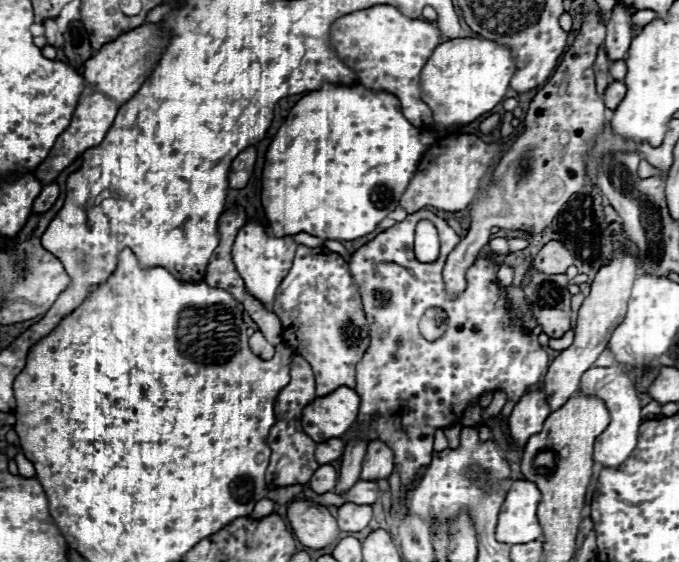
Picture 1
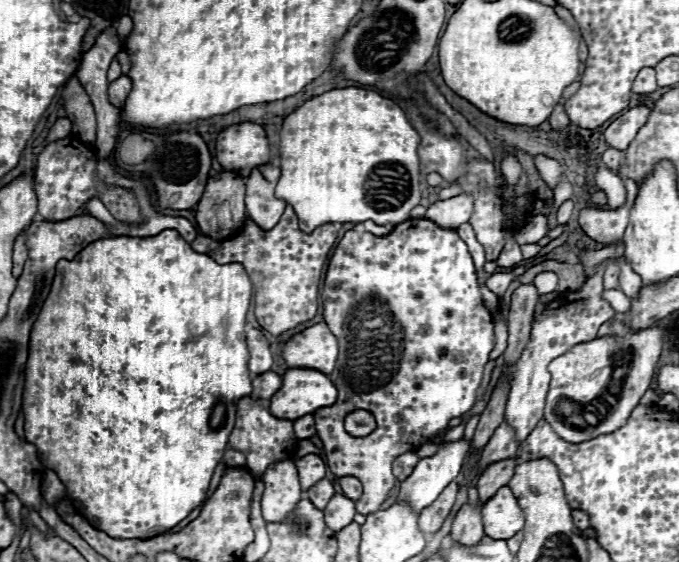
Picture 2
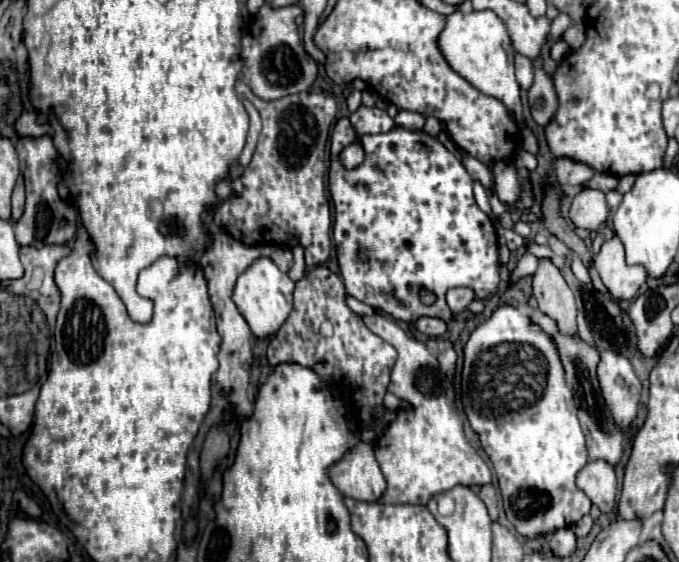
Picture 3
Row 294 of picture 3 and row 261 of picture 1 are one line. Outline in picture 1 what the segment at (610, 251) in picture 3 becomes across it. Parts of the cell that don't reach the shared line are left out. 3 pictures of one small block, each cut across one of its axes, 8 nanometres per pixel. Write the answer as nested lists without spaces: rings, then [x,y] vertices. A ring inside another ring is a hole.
[[[616,252],[612,262],[608,266],[602,266],[592,282],[592,290],[588,298],[582,302],[582,308],[578,312],[576,322],[576,340],[570,348],[562,350],[558,358],[548,368],[548,374],[544,378],[544,392],[548,398],[548,404],[552,410],[558,410],[580,390],[580,378],[582,374],[596,362],[596,358],[602,354],[602,350],[608,346],[610,334],[616,330],[616,326],[626,316],[626,304],[630,298],[632,282],[636,278],[636,258],[630,252]]]

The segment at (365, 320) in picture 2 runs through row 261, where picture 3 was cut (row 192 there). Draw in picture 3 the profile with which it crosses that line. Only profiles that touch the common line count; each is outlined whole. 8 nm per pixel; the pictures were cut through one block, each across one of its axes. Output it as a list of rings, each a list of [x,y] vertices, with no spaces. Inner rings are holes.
[[[348,118],[336,122],[330,144],[328,190],[336,206],[334,244],[340,274],[346,280],[346,292],[350,296],[394,316],[396,320],[414,322],[422,316],[436,316],[449,323],[453,314],[445,299],[448,288],[468,286],[482,300],[496,292],[500,282],[496,228],[492,220],[478,210],[472,194],[472,178],[452,152],[430,134],[404,128],[358,138]],[[350,144],[360,144],[366,152],[364,162],[352,170],[344,168],[340,160],[340,152]],[[418,288],[432,290],[436,302],[424,306],[418,300]]]

